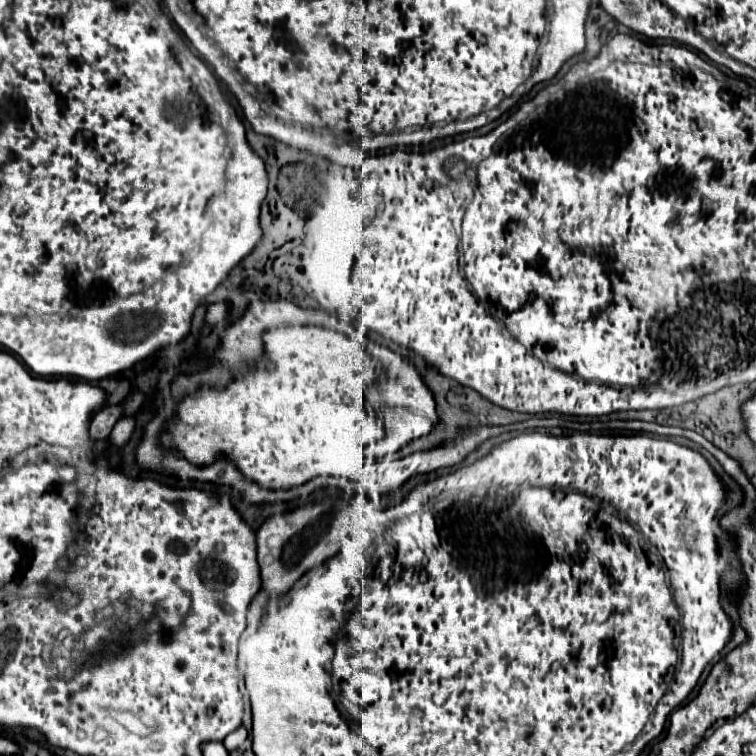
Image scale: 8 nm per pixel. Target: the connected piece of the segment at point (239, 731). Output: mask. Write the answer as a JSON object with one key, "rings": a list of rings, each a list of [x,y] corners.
{"rings":[[[241,725],[234,732],[230,733],[224,740],[223,744],[225,748],[231,752],[239,746],[248,738],[248,731]]]}

